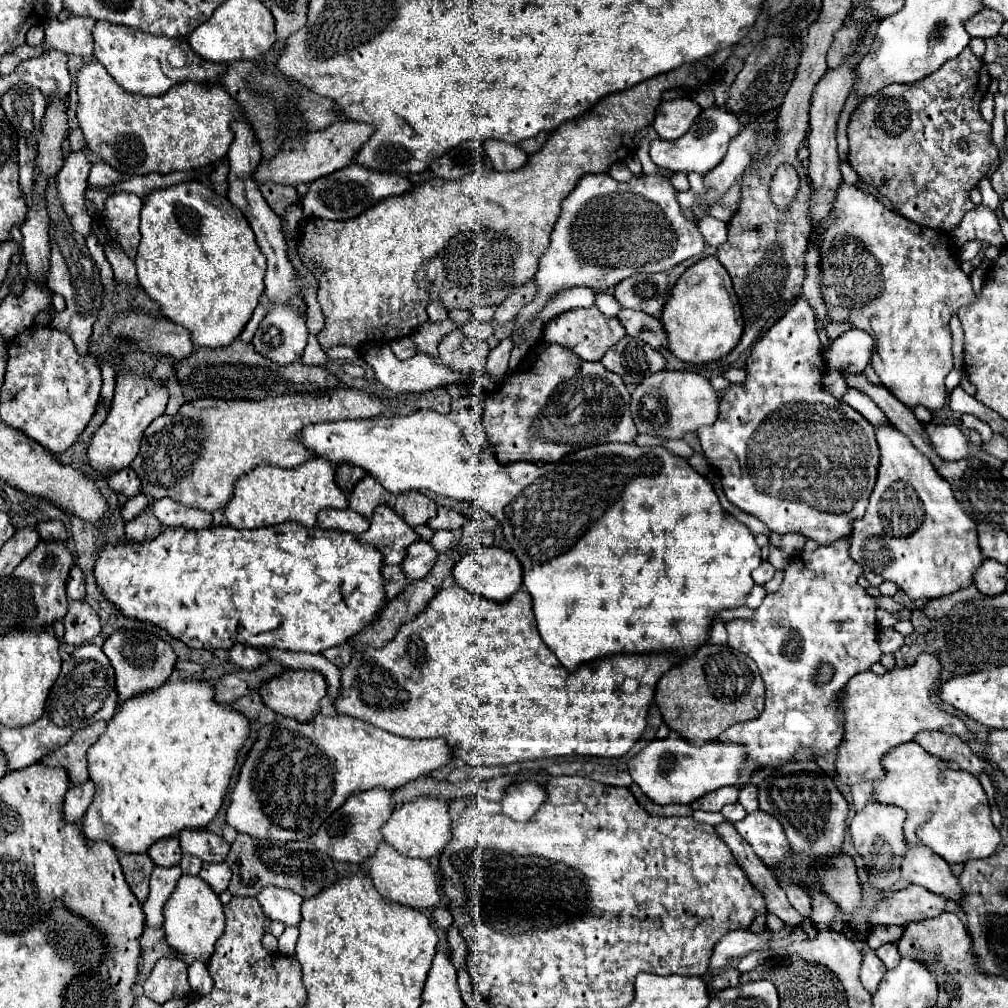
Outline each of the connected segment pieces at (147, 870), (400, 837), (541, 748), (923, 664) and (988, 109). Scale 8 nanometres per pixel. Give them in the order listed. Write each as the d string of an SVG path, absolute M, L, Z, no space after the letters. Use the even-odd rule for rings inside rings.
M119 854L119 864L123 868L125 880L137 900L143 904L149 896L149 876L153 870L153 860L149 854Z
M419 796L413 802L397 808L391 814L391 818L381 826L381 834L383 834L383 840L389 846L393 846L401 856L423 858L423 860L439 856L445 842L451 836L451 818L447 812L447 802Z
M451 586L451 588L441 588L435 594L435 598L425 606L423 612L419 612L413 620L401 624L397 634L393 636L393 640L389 640L381 648L365 646L363 650L357 650L357 652L351 654L351 662L347 666L341 666L341 688L339 688L339 696L333 702L333 706L339 714L347 714L347 716L365 720L365 722L375 724L375 726L379 726L379 728L383 728L391 734L397 734L397 736L405 736L405 738L445 738L453 756L471 764L473 767L505 766L505 764L513 764L513 762L571 755L613 758L613 756L627 754L629 748L641 738L641 734L645 730L647 710L649 710L649 704L651 704L653 694L655 694L655 686L657 686L659 678L677 660L679 660L679 656L669 656L669 654L629 654L629 656L617 654L617 656L607 656L607 658L601 658L601 660L593 660L593 662L581 666L579 670L569 672L559 664L557 656L541 640L541 636L537 632L529 592L519 590L509 600L497 604L493 600L477 598L469 590L463 590L459 586L455 586L455 588ZM627 680L633 680L633 684L637 688L621 688Z
M921 654L913 666L895 668L885 676L877 676L871 670L859 672L839 694L839 706L845 714L845 736L837 748L835 772L837 778L853 786L863 780L877 780L881 772L881 756L903 742L911 742L921 730L939 730L955 736L971 736L963 720L939 710L931 702L931 690L939 682L939 660L931 654Z
M987 93L980 102L980 112L983 118L992 123L994 119L994 95Z

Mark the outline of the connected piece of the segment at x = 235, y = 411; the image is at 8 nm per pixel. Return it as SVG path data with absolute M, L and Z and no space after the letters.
M337 388L311 398L301 394L265 400L201 398L183 404L173 418L155 418L143 434L139 454L131 462L131 468L141 480L141 494L149 498L149 506L125 524L127 540L143 542L157 536L161 522L153 514L155 500L169 496L175 502L209 512L225 508L233 494L235 480L243 472L253 470L253 466L273 464L295 468L313 456L297 440L297 432L307 424L373 418L383 410L385 406L363 390Z

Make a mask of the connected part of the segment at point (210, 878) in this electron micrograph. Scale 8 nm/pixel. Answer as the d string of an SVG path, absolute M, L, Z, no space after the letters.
M205 862L201 868L201 878L213 888L215 894L221 894L229 886L231 872L229 872L229 866L225 862L221 862L221 864L207 864Z

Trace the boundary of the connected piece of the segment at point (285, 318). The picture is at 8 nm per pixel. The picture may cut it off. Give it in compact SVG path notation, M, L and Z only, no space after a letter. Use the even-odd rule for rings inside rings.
M271 304L267 316L253 336L255 350L281 366L299 362L305 344L305 320L289 304Z

